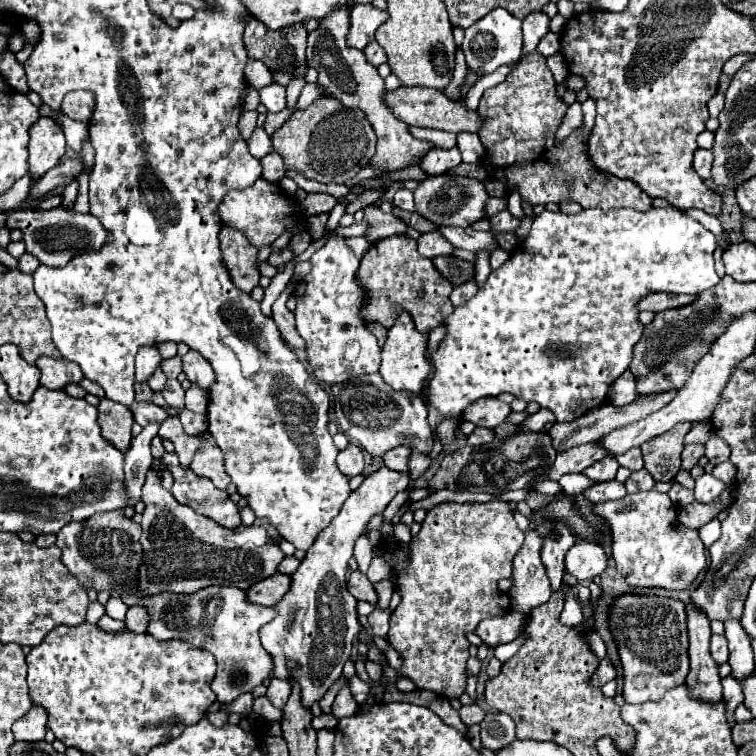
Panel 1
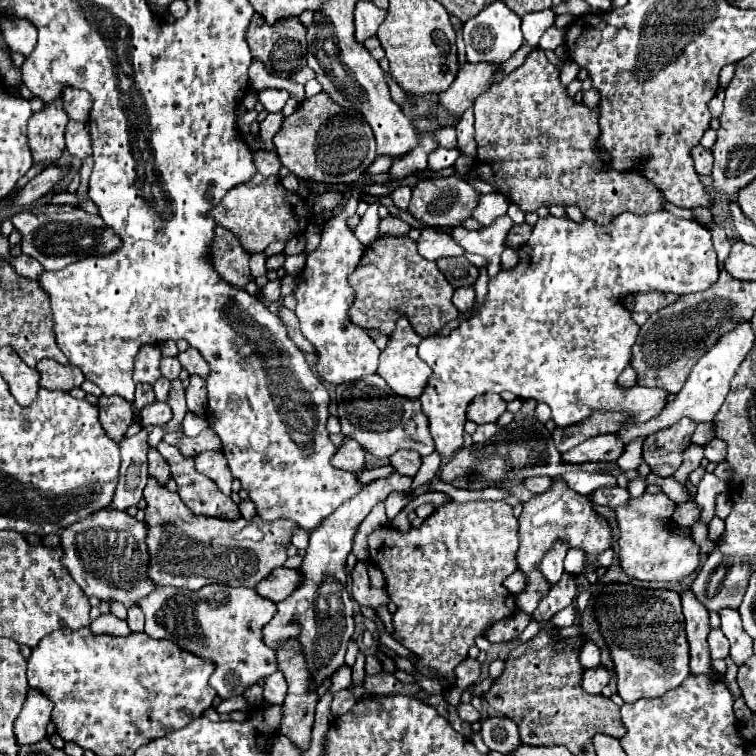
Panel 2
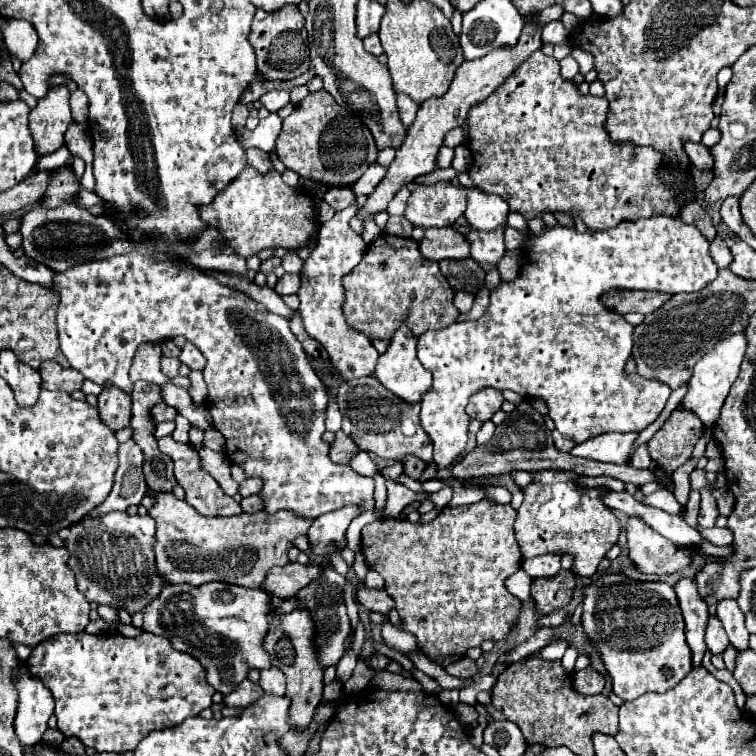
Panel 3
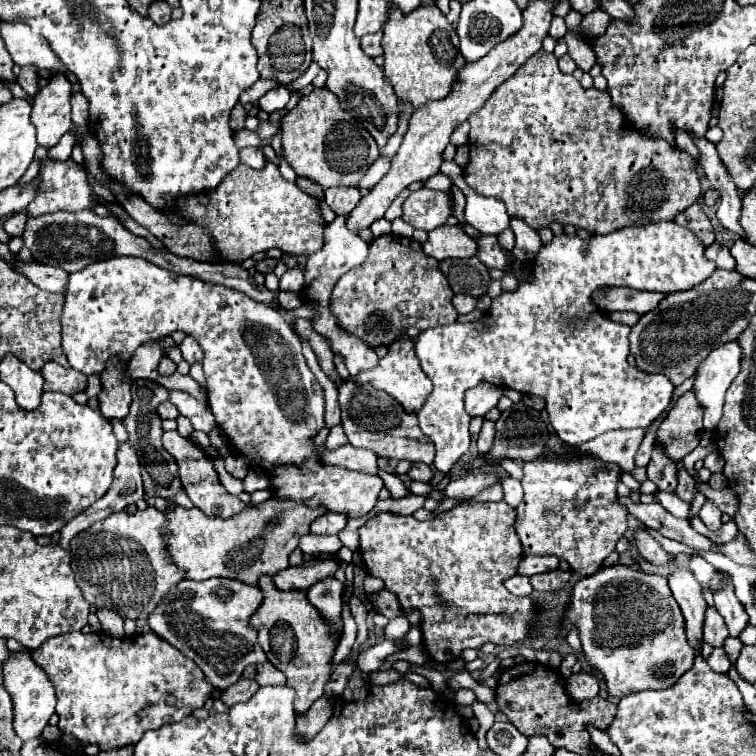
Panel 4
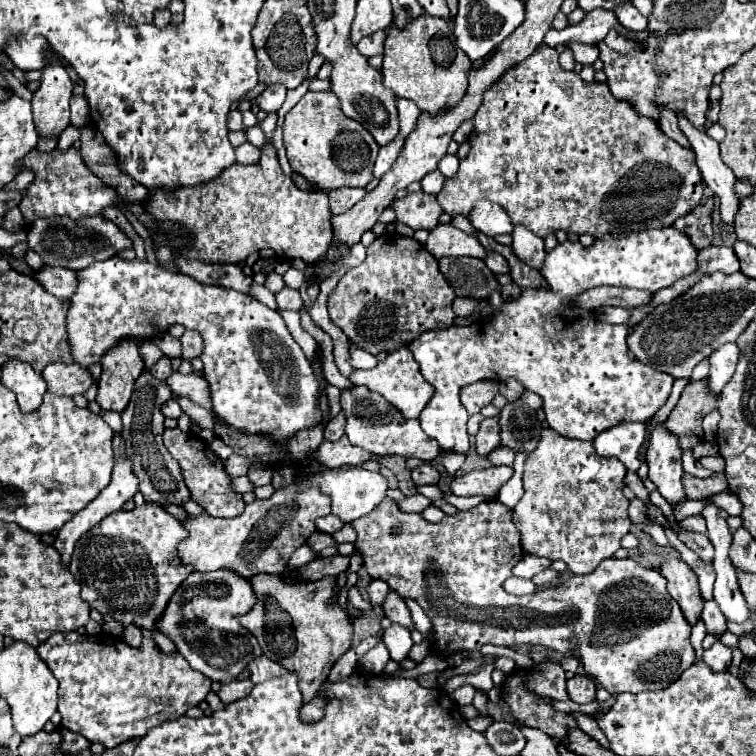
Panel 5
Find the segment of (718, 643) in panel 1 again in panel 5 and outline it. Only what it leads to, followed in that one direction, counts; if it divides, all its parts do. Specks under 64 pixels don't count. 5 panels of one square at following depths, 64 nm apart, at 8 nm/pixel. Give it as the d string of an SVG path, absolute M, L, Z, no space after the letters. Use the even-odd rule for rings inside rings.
M714 600L704 602L704 610L702 610L702 620L706 624L706 634L714 634L716 638L720 638L728 628L726 628L726 618L720 612L718 604Z

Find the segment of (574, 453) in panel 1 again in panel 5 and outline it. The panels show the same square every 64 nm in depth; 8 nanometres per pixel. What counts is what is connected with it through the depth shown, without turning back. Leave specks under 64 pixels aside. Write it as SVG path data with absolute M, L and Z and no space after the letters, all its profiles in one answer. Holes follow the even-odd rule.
M624 422L614 428L608 428L600 436L596 436L596 440L592 444L594 444L598 456L618 458L626 466L626 470L636 472L640 467L640 460L636 456L644 442L644 434L646 434L644 424Z

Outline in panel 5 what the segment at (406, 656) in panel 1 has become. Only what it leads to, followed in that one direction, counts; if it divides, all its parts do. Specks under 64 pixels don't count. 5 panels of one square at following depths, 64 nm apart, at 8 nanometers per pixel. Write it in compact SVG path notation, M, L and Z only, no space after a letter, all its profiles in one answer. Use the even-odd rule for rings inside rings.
M386 498L380 502L380 506L376 506L370 514L362 516L360 520L354 520L352 522L354 530L358 532L358 540L356 540L356 550L362 554L364 558L364 566L368 570L368 574L372 578L380 578L384 580L390 590L394 590L396 594L400 594L400 598L412 598L416 600L422 610L426 612L426 616L430 618L432 622L432 650L442 656L442 658L448 658L456 652L462 652L462 650L468 650L468 652L474 652L474 650L480 650L482 644L496 644L496 646L506 646L506 648L512 648L514 644L520 646L520 644L530 644L530 646L546 646L546 648L552 648L552 650L558 650L558 652L568 652L568 650L574 650L574 646L580 648L580 660L586 668L586 672L590 676L594 676L598 680L598 684L602 684L602 688L606 688L610 694L622 694L622 692L646 692L646 690L662 690L662 688L668 688L672 682L676 682L680 678L680 674L690 668L694 664L694 648L690 644L690 624L688 620L684 618L680 606L670 600L670 602L654 602L654 596L660 594L660 592L666 592L666 584L662 582L662 574L652 570L652 568L644 568L640 564L636 564L634 560L630 558L624 558L624 560L614 560L614 558L608 558L608 560L602 560L600 566L588 574L588 576L572 576L570 580L566 580L560 588L544 588L544 590L538 590L536 594L528 594L528 596L512 596L508 594L504 588L502 588L502 582L506 580L506 575L512 575L512 568L519 560L522 559L523 549L520 542L520 534L516 532L516 526L512 522L512 510L508 506L504 506L502 502L498 500L486 500L482 504L478 504L476 508L468 510L468 512L456 512L454 516L444 516L438 524L432 524L432 522L426 522L420 514L406 514L406 512L400 512L396 502Z

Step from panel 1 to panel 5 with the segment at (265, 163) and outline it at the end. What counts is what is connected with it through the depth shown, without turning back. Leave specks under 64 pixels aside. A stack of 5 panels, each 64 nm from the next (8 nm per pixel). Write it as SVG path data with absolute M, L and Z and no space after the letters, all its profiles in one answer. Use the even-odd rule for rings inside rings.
M250 142L242 144L236 148L236 160L240 164L258 164L260 160L260 150L256 146L252 146Z

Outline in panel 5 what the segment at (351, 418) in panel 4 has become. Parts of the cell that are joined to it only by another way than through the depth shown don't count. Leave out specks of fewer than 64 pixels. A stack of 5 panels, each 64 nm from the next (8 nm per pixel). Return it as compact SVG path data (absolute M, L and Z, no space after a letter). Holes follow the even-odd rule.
M350 386L344 388L340 394L340 404L346 414L346 436L350 444L370 450L378 456L404 456L404 458L418 458L424 462L432 462L438 456L436 440L428 438L420 428L418 420L404 420L384 396L370 392L364 386Z

